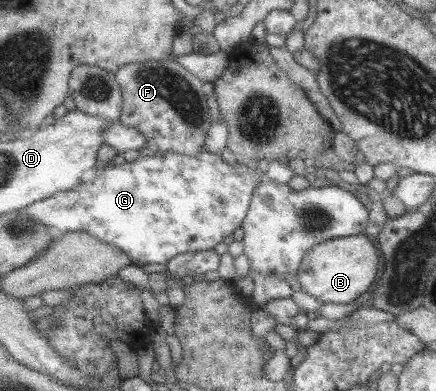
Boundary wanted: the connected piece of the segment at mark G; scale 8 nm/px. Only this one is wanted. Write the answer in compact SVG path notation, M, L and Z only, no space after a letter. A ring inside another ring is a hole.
M206 148L196 157L168 151L152 157L140 156L123 165L97 169L97 173L85 178L78 189L59 191L21 212L46 226L62 229L63 234L88 233L94 239L122 249L134 261L167 264L181 253L214 249L236 229L243 228L254 189L265 180L265 176L253 165L246 167L237 161L230 166L222 161L220 154L212 154Z

